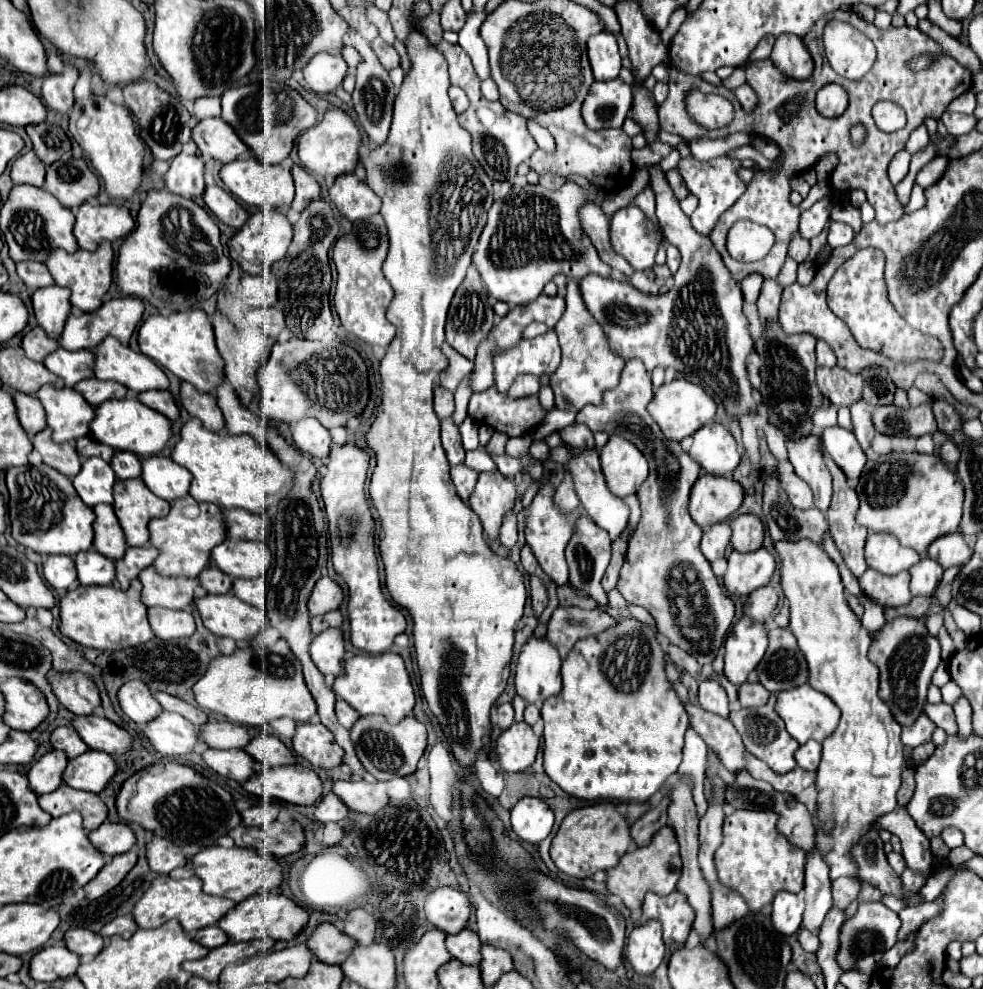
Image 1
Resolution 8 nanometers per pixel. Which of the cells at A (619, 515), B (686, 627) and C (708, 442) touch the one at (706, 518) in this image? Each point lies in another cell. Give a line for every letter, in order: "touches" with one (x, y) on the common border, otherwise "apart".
A: apart
B: touches (688, 502)
C: touches (715, 474)

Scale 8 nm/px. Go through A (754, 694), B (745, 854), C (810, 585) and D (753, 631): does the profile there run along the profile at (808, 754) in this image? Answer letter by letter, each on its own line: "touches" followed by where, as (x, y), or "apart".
A: apart
B: apart
C: touches (820, 758)
D: apart

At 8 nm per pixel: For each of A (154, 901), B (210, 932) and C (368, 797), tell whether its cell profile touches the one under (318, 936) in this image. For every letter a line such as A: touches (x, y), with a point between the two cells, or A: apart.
A: apart
B: apart
C: apart

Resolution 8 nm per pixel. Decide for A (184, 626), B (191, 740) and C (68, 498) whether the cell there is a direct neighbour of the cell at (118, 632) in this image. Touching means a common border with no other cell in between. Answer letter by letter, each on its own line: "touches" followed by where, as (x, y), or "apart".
A: touches (149, 623)
B: apart
C: apart

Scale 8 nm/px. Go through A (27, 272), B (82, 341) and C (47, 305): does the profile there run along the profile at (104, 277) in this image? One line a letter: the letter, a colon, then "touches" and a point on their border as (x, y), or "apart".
A: touches (49, 272)
B: touches (94, 310)
C: touches (67, 288)

